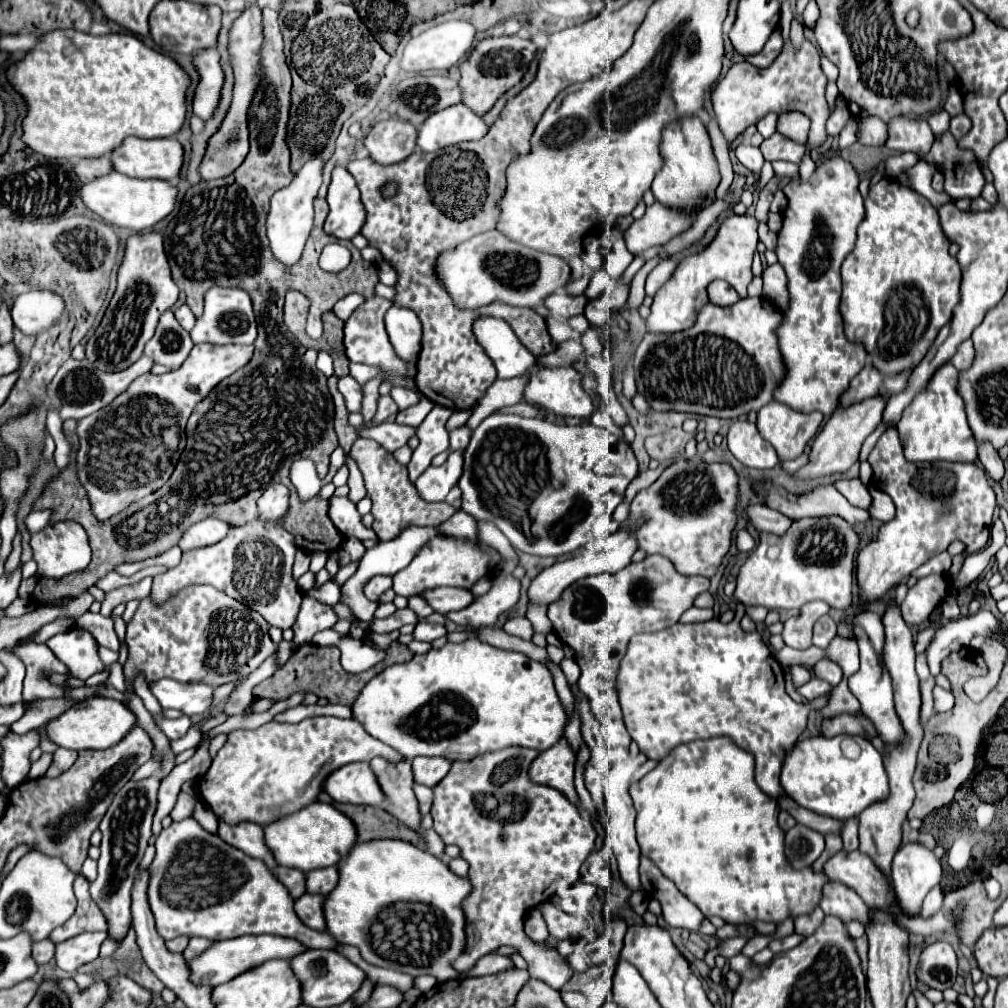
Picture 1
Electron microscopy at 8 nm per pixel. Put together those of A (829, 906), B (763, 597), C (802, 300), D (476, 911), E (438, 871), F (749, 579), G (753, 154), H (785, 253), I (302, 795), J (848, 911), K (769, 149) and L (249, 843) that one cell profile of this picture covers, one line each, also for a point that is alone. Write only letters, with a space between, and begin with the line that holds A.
A J
B F
C H
D
E
G
I
K
L

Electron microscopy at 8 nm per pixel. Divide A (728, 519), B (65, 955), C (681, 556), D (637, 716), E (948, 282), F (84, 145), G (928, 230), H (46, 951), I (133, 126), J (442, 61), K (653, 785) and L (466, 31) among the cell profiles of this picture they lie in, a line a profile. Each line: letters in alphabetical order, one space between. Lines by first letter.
A C
B
D
E G
F I
H
J L
K

